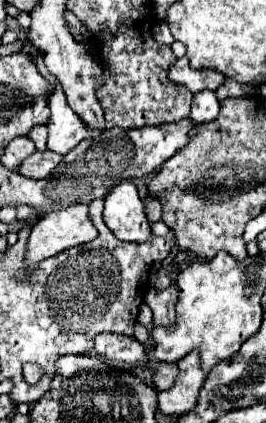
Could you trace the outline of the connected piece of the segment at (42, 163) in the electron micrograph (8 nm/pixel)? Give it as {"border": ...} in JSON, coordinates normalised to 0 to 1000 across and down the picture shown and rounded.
{"border":[[[128,357],[79,385],[68,409],[120,423],[173,423],[226,385],[226,366],[195,357]]]}

